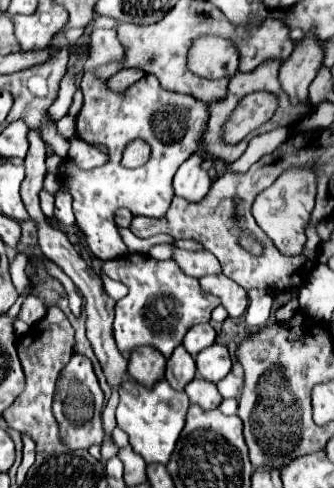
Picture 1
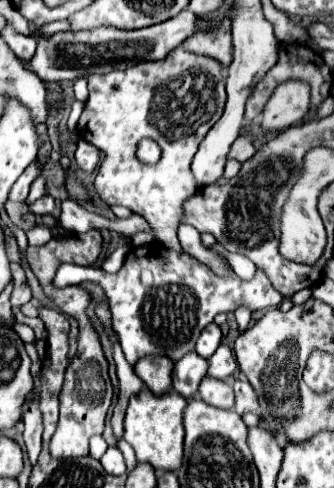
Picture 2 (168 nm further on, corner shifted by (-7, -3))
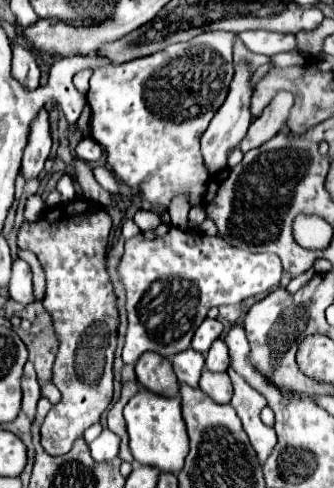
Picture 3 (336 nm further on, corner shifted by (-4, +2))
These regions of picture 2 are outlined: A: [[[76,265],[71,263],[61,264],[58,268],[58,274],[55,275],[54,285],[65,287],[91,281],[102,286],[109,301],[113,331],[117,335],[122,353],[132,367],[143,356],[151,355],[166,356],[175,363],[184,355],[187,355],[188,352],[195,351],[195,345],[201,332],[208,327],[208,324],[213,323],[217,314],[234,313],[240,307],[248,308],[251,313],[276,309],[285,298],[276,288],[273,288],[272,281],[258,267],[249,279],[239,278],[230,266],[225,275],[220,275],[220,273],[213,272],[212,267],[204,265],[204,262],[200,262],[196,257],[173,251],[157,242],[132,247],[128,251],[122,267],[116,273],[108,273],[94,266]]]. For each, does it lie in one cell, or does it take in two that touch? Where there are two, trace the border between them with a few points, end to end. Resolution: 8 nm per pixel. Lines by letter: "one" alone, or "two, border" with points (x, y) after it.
A: one

